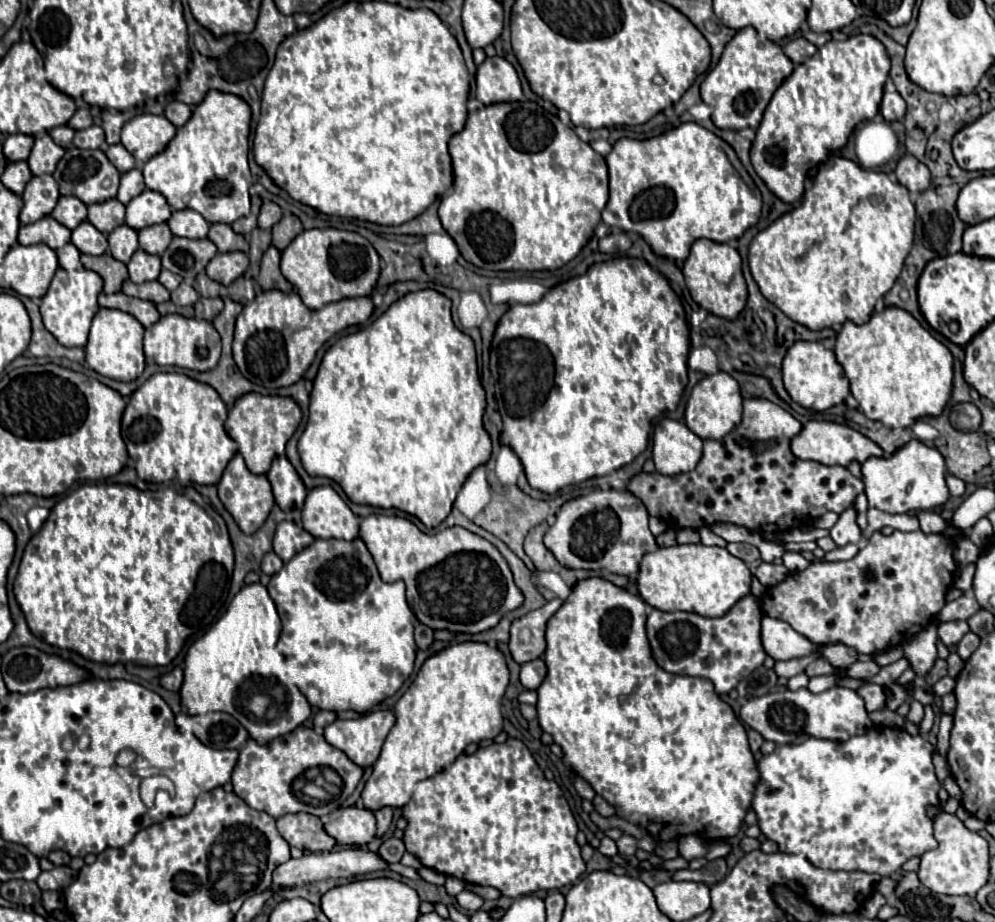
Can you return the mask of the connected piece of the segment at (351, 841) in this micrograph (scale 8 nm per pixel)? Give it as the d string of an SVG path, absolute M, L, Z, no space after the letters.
M357 805L339 807L329 815L325 831L337 839L339 845L367 845L377 831L373 811Z

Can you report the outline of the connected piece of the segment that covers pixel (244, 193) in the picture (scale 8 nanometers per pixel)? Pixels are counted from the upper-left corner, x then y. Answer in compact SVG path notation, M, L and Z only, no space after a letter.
M211 89L167 147L143 165L147 189L165 195L173 209L195 209L209 223L233 223L249 215L249 131L251 109L247 101Z

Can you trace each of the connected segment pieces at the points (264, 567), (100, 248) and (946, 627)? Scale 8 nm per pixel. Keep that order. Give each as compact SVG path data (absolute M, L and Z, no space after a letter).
M267 553L265 557L263 557L263 561L261 561L261 571L263 573L267 573L267 575L273 575L273 573L277 573L277 571L281 571L283 569L283 561L281 561L281 557L277 555L277 553Z
M83 221L77 229L73 229L71 243L87 255L101 255L107 251L107 235L97 231L89 221Z
M947 621L947 623L941 623L939 625L939 639L949 647L949 645L957 645L963 635L969 631L969 625L967 621Z

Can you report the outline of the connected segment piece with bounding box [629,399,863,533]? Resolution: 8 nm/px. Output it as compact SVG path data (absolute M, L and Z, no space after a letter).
M745 399L743 401L743 421L727 433L723 439L705 439L703 457L693 471L679 475L661 475L653 473L637 473L629 481L629 491L635 497L643 497L643 505L649 515L659 517L671 529L701 529L711 523L735 523L759 533L779 533L789 527L803 525L805 521L813 521L827 511L841 513L853 505L857 491L853 485L863 485L863 481L851 475L841 465L821 465L817 461L801 461L791 453L791 439L799 433L801 423L781 409L779 405L767 399Z

